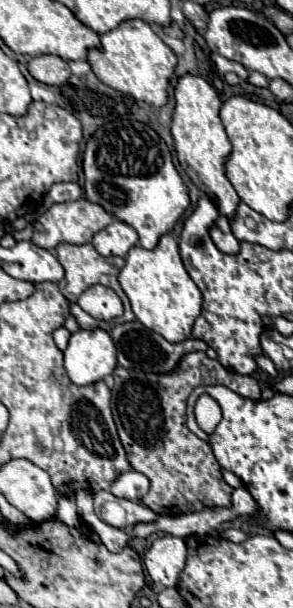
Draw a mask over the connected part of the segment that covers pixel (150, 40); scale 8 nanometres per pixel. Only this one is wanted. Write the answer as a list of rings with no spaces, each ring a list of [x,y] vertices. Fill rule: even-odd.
[[[127,19],[117,29],[103,33],[99,39],[101,47],[89,49],[87,61],[93,73],[105,85],[155,107],[167,103],[167,85],[173,75],[177,57],[145,21]]]

